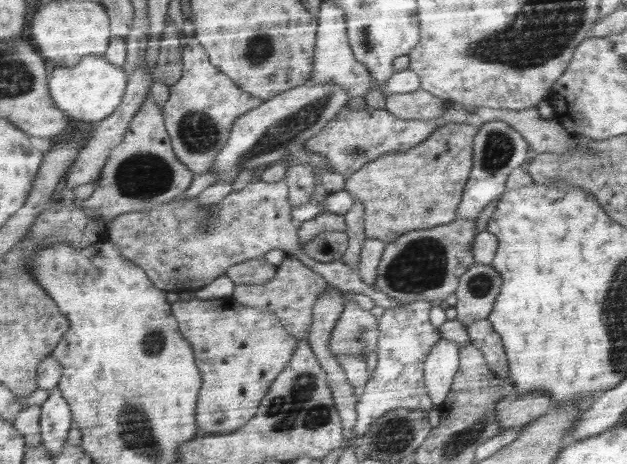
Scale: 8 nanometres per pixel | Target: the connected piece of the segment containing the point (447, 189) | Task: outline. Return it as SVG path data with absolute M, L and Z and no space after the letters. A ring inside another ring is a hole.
M448 123L438 127L424 142L408 149L406 152L392 151L366 163L364 167L347 178L344 189L352 195L353 202L360 201L364 205L364 234L367 238L378 238L386 245L411 231L424 231L441 225L454 223L458 217L459 204L463 200L467 181L471 178L474 167L472 152L474 151L476 132L479 126L469 123Z

